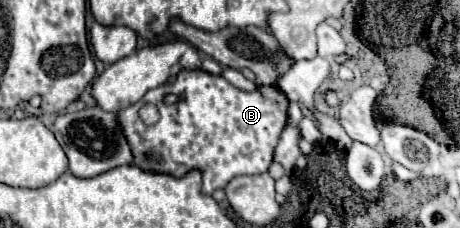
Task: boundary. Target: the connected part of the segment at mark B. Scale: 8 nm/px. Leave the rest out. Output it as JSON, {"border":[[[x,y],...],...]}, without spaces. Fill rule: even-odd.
{"border":[[[182,70],[178,72],[178,78],[174,84],[162,84],[146,92],[140,102],[120,110],[118,116],[122,116],[122,126],[126,128],[126,138],[130,140],[136,166],[144,170],[174,174],[174,176],[184,176],[188,170],[198,168],[202,170],[202,180],[204,180],[202,192],[212,194],[216,188],[224,188],[234,176],[260,174],[268,170],[274,158],[274,148],[278,144],[278,138],[288,122],[288,98],[278,86],[258,86],[254,92],[244,92],[232,86],[222,76],[214,76],[204,70]],[[164,92],[182,96],[182,100],[172,106],[166,106],[162,104]],[[146,102],[154,104],[160,112],[160,120],[152,126],[146,126],[138,114],[142,104]]]}

